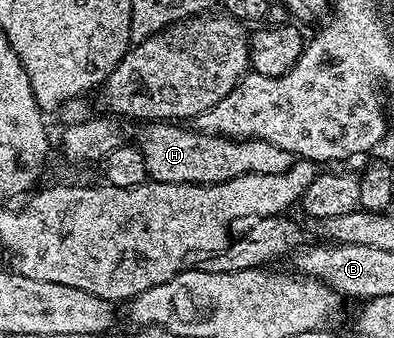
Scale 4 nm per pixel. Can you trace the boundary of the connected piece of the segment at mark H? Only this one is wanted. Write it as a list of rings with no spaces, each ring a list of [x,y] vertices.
[[[162,121],[162,122],[146,122],[145,127],[141,131],[141,140],[139,140],[139,146],[141,152],[143,153],[143,161],[147,165],[147,173],[149,174],[149,179],[155,183],[225,183],[229,179],[234,179],[240,175],[251,175],[254,171],[263,171],[267,173],[283,173],[291,164],[295,162],[294,156],[290,155],[289,152],[279,149],[275,145],[271,145],[267,141],[262,139],[226,139],[224,135],[214,135],[212,133],[206,133],[204,131],[199,131],[196,129],[190,129],[188,131],[188,126],[178,125],[173,121]]]

